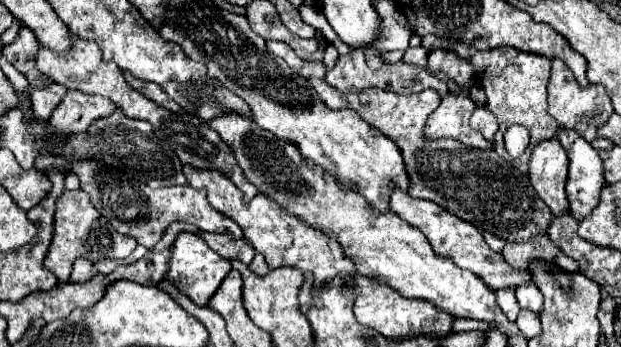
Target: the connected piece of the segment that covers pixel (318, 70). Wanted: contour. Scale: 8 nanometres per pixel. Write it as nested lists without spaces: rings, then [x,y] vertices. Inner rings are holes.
[[[266,40],[267,50],[286,60],[292,72],[302,74],[322,102],[330,110],[350,108],[358,112],[370,126],[378,128],[384,136],[388,136],[402,152],[406,162],[406,172],[410,174],[410,196],[424,198],[436,202],[444,210],[456,214],[458,218],[472,222],[480,230],[492,232],[496,238],[506,242],[526,242],[548,230],[552,222],[550,208],[538,198],[534,188],[530,186],[528,176],[518,172],[508,160],[496,154],[496,150],[478,150],[466,148],[462,142],[454,138],[426,138],[424,126],[426,118],[438,108],[440,96],[434,90],[422,90],[418,94],[394,94],[386,90],[366,90],[358,94],[342,94],[324,82],[326,68],[322,62],[306,62],[290,50],[290,46]]]

